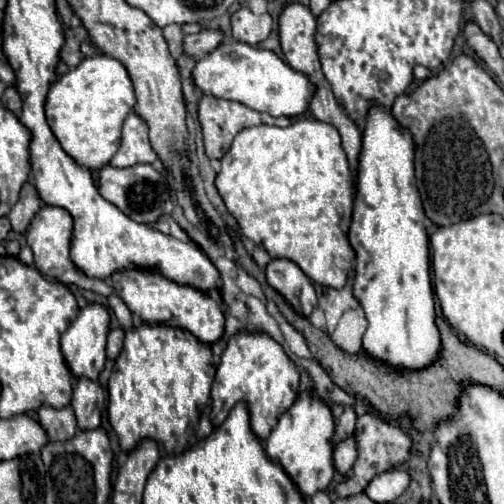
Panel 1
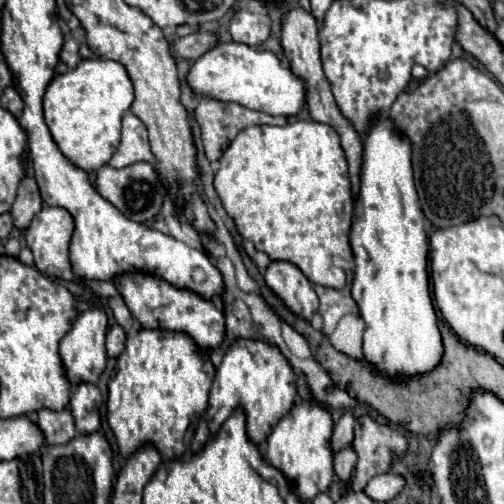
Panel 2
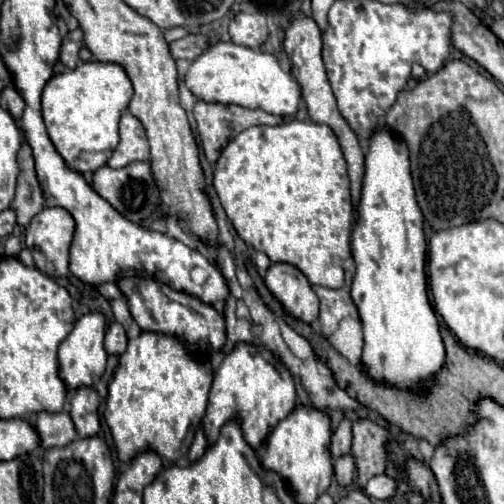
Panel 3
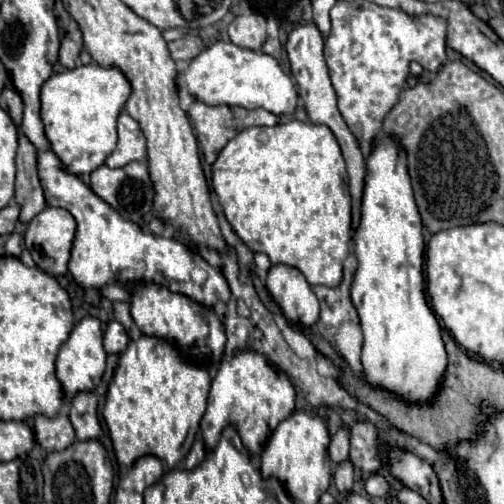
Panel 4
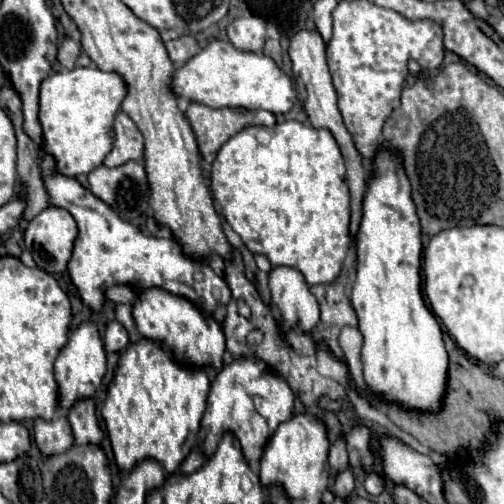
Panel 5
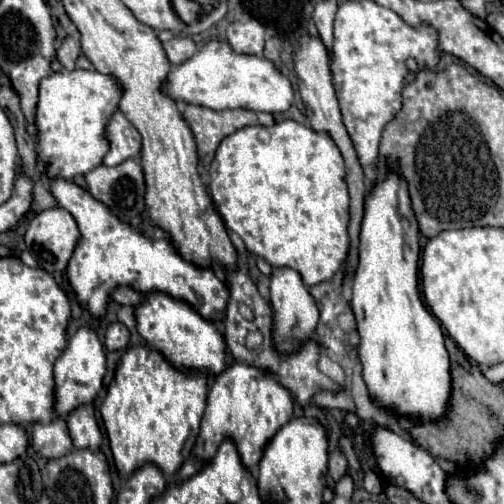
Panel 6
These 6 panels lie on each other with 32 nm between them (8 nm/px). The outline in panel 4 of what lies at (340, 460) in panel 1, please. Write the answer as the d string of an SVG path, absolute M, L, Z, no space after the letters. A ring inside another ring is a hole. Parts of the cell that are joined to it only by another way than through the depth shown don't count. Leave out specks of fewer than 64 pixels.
M350 458L344 460L344 462L338 462L338 464L334 466L334 482L336 482L336 488L338 488L340 492L350 492L350 490L352 490L354 466L352 466Z

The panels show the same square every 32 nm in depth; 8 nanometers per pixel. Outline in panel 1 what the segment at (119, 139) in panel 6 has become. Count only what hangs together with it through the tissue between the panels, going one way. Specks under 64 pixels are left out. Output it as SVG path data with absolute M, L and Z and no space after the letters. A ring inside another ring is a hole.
M132 112L124 122L122 142L118 152L112 156L110 166L130 168L136 164L154 164L156 160L158 160L158 154L150 146L148 126L146 126L146 142L144 142L144 120Z

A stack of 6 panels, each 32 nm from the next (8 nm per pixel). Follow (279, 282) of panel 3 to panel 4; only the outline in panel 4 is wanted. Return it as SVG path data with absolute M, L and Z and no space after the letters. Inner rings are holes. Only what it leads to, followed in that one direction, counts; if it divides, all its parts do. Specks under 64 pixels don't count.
M276 264L268 270L266 288L280 304L284 316L292 322L312 326L318 322L318 298L314 296L304 274L292 266Z

